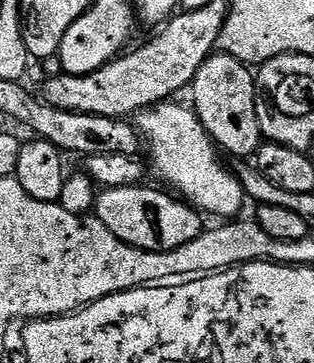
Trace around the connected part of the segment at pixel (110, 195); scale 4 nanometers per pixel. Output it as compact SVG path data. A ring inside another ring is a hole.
M147 184L128 188L103 189L97 195L93 213L124 244L132 248L146 249L148 252L175 250L204 233L203 215L189 202L173 193L165 194L162 190L153 190Z

